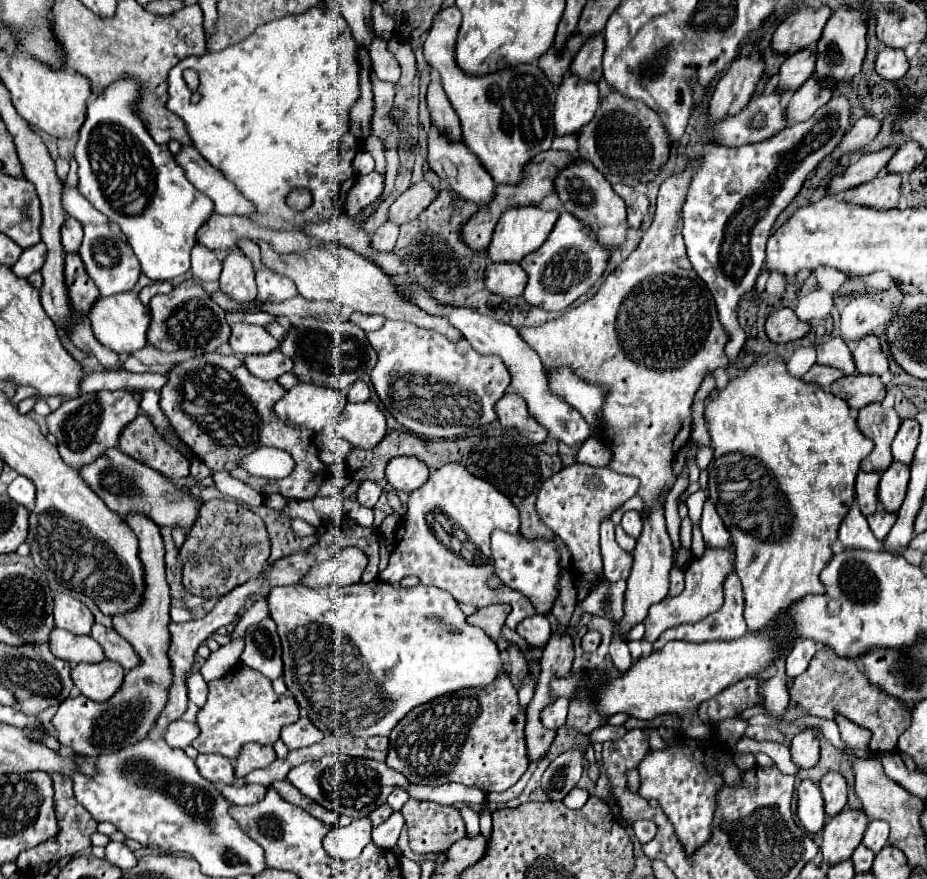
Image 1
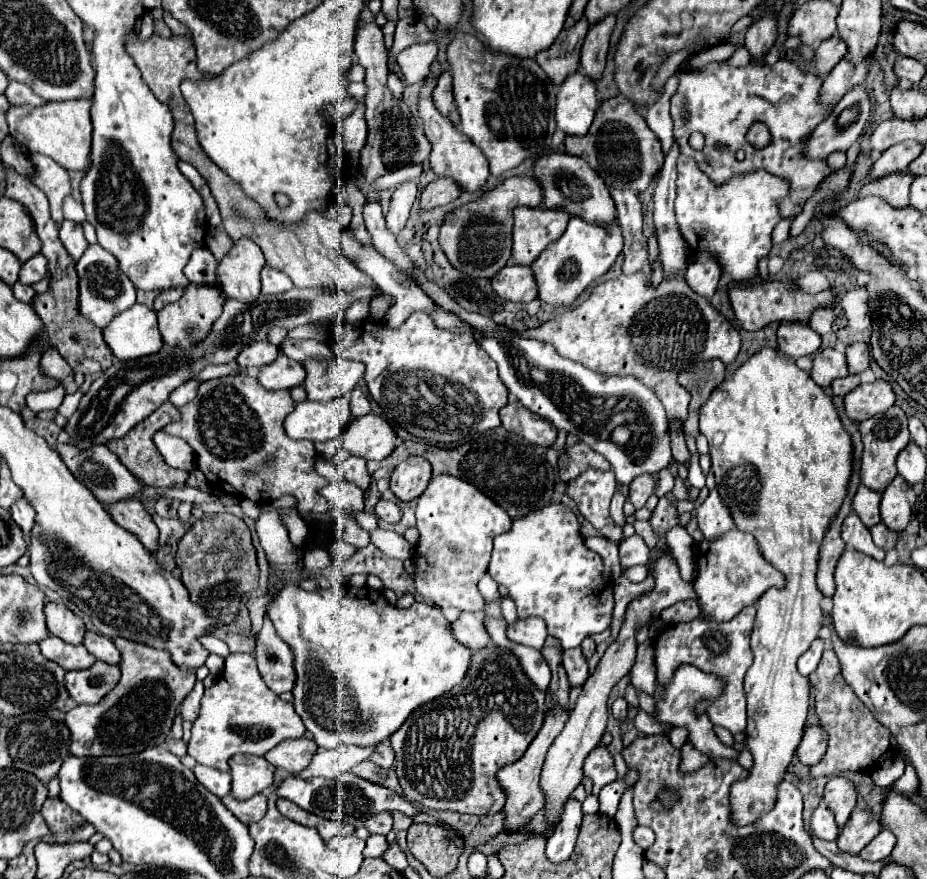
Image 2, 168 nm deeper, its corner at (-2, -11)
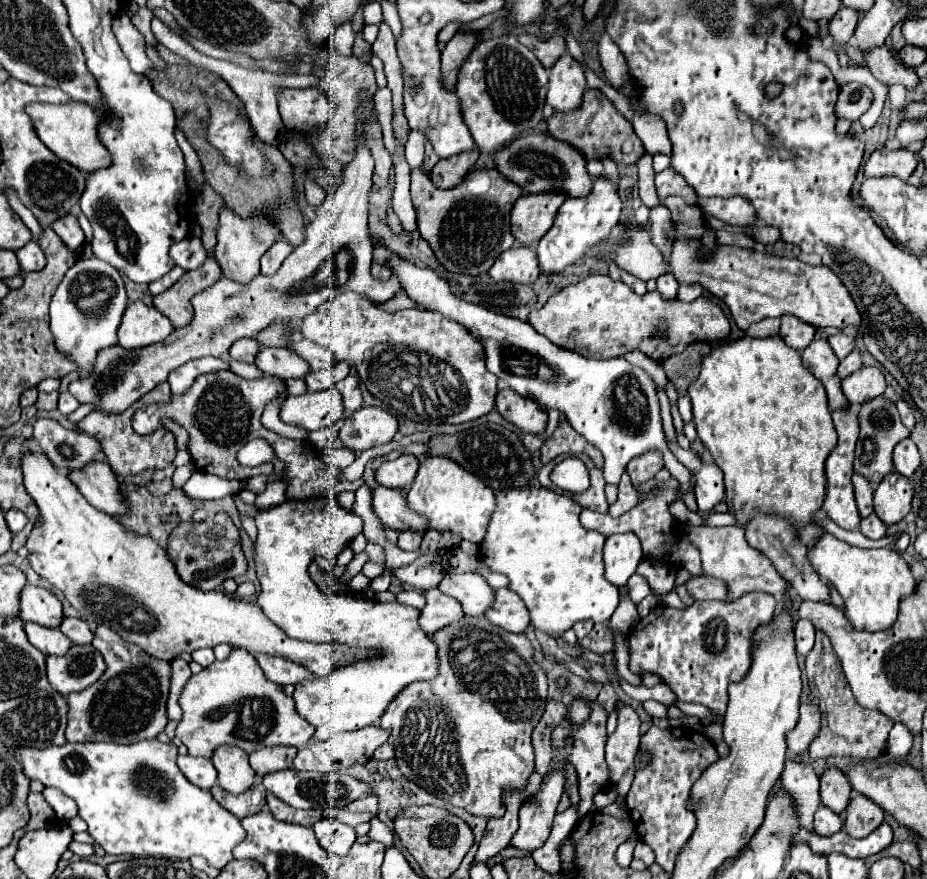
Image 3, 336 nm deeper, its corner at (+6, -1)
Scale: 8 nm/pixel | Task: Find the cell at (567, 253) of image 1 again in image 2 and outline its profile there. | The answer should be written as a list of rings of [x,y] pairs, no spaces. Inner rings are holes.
[[[572,216],[562,238],[552,242],[532,264],[532,272],[538,284],[538,298],[554,306],[572,304],[590,282],[608,272],[622,252],[622,244],[624,238],[618,222],[612,222],[604,228],[600,224],[590,224],[578,216]]]

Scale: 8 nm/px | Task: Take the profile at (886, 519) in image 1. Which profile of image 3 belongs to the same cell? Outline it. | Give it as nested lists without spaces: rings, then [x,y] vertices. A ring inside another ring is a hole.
[[[870,514],[860,522],[860,532],[872,540],[878,540],[886,534],[886,524],[876,514]]]

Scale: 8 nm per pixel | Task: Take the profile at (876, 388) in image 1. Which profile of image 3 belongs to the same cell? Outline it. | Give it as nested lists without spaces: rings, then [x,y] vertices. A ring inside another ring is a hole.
[[[876,366],[860,368],[856,374],[850,374],[846,380],[842,380],[842,390],[850,404],[864,404],[884,394],[884,374]]]

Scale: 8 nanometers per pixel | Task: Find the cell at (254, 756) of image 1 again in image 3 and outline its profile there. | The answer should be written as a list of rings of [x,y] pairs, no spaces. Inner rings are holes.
[[[218,746],[212,762],[218,770],[218,784],[230,794],[242,794],[256,780],[256,772],[248,762],[248,754],[238,746]]]

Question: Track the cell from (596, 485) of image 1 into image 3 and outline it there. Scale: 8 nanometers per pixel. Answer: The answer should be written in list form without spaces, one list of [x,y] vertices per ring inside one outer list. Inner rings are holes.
[[[642,454],[640,458],[634,458],[626,472],[632,480],[632,486],[640,486],[656,476],[656,472],[662,468],[662,456],[660,454]]]

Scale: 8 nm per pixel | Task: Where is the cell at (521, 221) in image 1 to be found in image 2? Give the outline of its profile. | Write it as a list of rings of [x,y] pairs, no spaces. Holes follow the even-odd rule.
[[[516,208],[514,210],[514,248],[510,264],[532,264],[550,242],[556,242],[570,220],[564,210]]]

